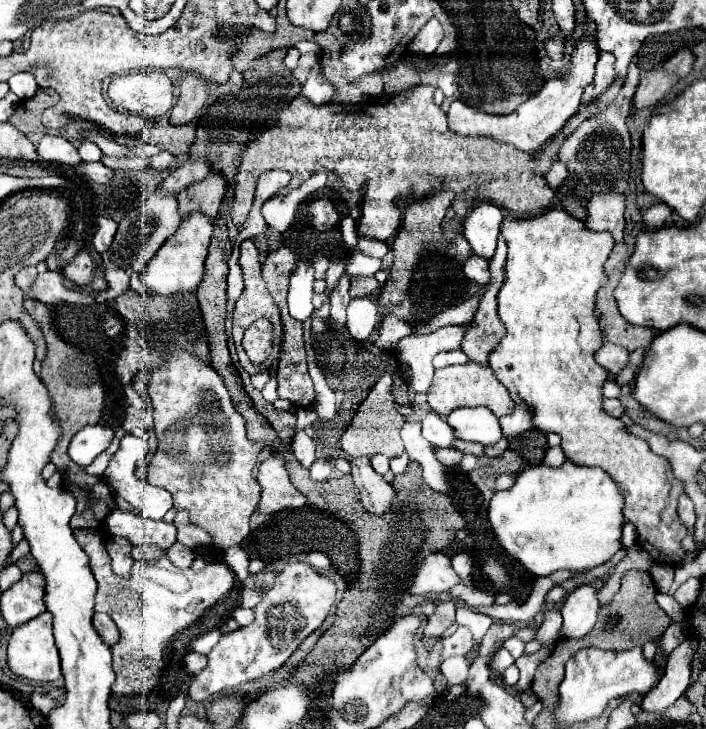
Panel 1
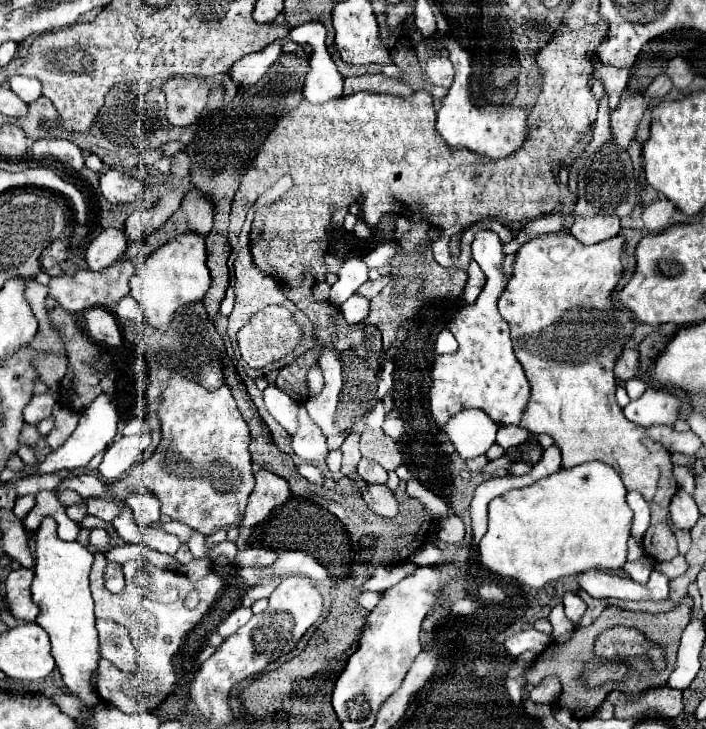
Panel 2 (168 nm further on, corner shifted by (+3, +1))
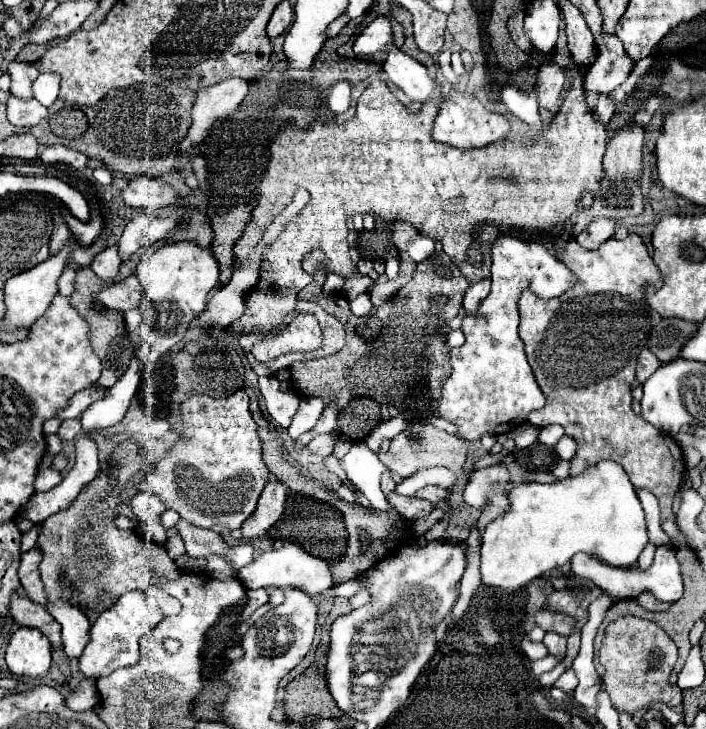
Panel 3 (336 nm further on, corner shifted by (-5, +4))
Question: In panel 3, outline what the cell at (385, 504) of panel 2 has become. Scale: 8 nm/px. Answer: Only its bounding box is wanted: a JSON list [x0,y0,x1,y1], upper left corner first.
[387,492,433,520]

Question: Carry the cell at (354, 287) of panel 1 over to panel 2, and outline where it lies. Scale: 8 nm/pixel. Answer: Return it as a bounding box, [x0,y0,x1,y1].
[357,275,389,299]

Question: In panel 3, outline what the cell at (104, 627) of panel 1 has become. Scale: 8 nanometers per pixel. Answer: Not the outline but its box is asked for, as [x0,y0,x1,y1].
[79,590,163,680]

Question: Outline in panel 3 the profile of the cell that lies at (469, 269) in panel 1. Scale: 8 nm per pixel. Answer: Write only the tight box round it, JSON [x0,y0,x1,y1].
[463,280,491,314]

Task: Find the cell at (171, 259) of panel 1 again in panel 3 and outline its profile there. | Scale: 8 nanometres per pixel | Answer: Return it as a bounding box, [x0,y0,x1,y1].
[135,242,219,368]

